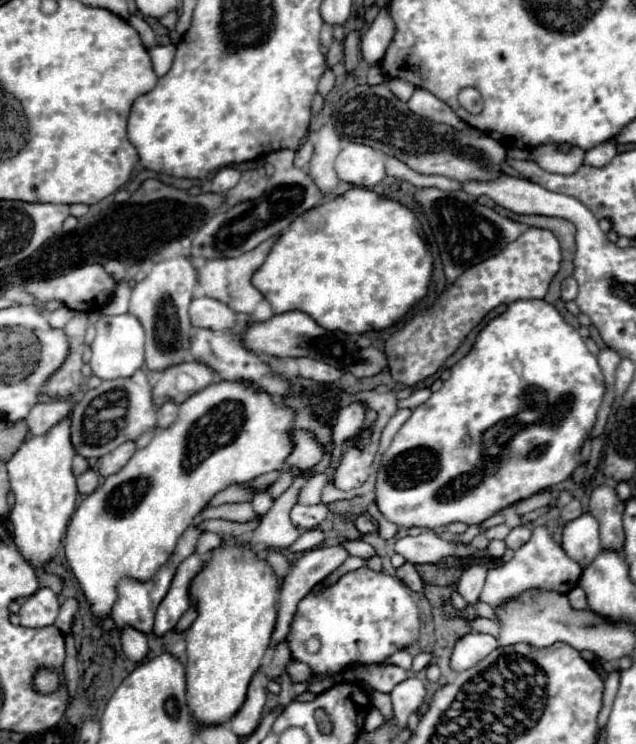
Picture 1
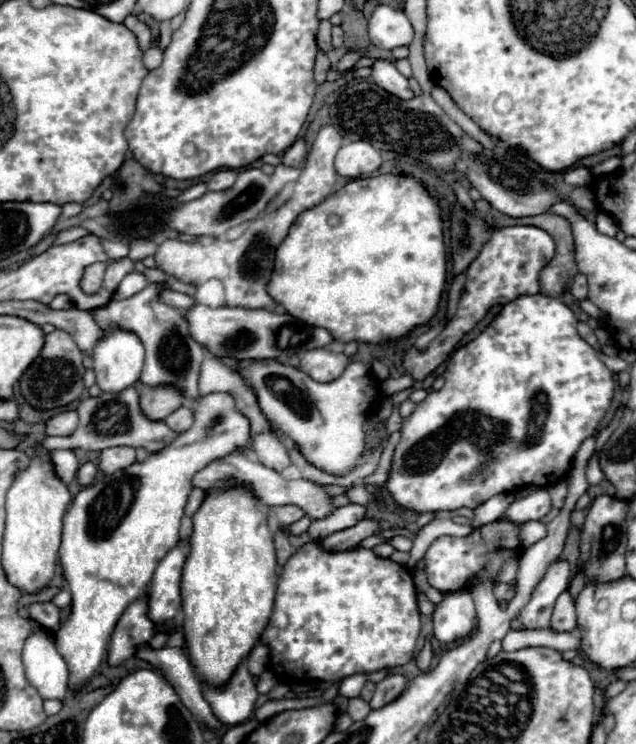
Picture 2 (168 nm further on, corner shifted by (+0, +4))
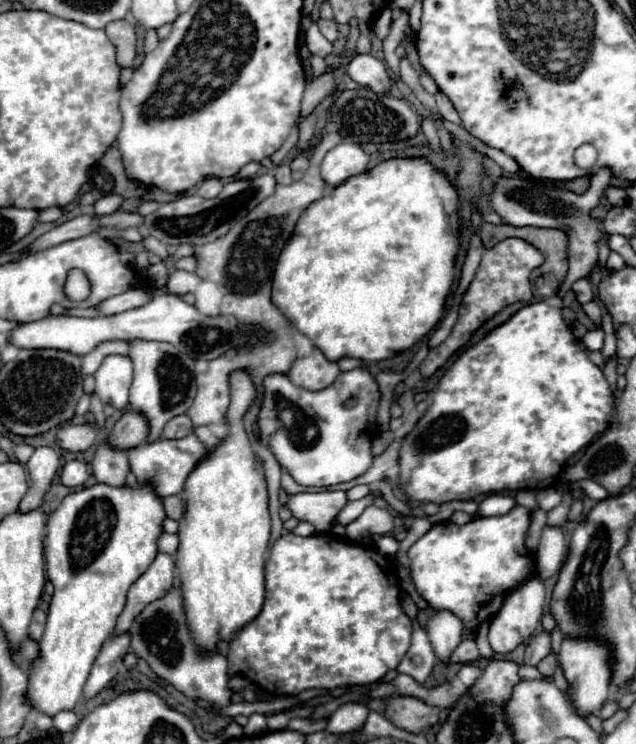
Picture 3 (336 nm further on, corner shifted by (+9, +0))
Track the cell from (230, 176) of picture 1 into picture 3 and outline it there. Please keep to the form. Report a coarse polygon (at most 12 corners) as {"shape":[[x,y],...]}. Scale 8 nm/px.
{"shape":[[216,177],[204,179],[198,185],[200,197],[216,197],[222,181]]}

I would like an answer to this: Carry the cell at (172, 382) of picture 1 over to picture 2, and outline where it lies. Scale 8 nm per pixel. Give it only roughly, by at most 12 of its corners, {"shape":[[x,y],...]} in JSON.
{"shape":[[137,383],[141,411],[151,421],[167,419],[185,401],[173,387]]}

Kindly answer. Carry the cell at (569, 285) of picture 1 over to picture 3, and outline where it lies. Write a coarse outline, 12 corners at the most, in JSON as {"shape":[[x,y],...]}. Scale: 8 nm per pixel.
{"shape":[[588,279],[572,283],[580,305],[592,301],[592,285]]}

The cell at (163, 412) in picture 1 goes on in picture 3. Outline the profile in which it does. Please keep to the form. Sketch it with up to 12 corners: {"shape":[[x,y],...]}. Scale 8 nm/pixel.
{"shape":[[178,415],[164,425],[166,439],[180,439],[192,433],[188,415]]}

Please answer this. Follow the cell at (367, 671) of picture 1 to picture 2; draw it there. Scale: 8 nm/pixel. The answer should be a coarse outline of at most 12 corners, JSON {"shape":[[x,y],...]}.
{"shape":[[387,675],[377,683],[371,709],[395,701],[407,687],[407,677]]}

